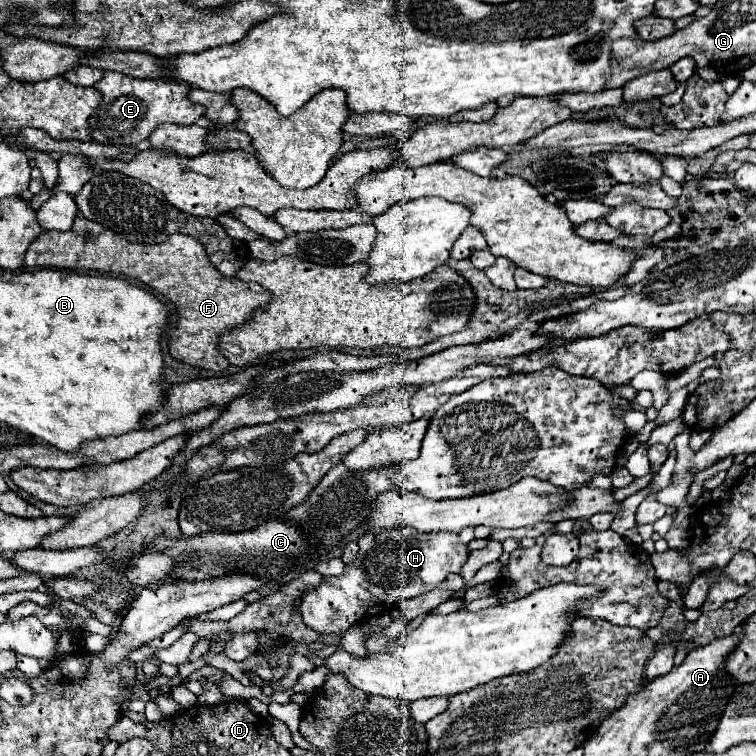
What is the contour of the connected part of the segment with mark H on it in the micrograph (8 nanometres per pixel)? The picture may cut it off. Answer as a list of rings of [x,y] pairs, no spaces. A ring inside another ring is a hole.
[[[410,527],[378,535],[364,533],[358,539],[358,547],[358,557],[344,567],[342,575],[324,577],[318,589],[304,595],[300,605],[302,619],[318,633],[342,635],[354,623],[388,613],[392,605],[434,589],[446,575],[460,573],[468,557],[468,549],[456,533],[422,535]]]

